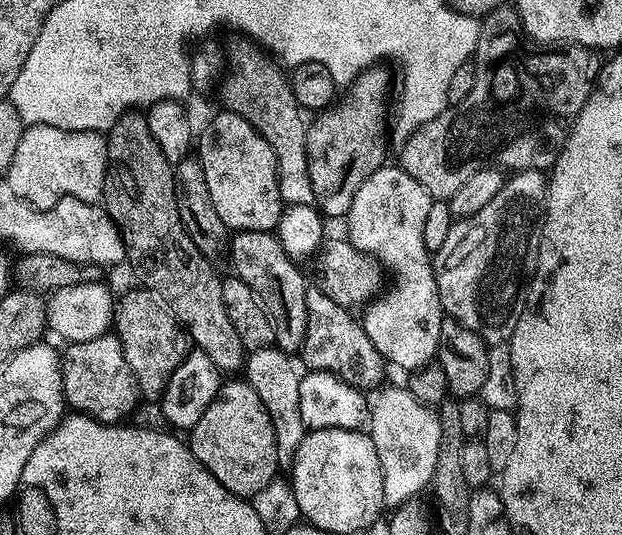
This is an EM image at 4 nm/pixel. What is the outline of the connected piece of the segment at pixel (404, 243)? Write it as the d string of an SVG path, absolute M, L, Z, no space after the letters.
M386 164L380 166L363 184L351 200L351 206L347 215L349 222L349 233L347 239L355 249L372 256L382 267L390 266L394 270L393 283L389 286L389 291L378 293L364 307L365 318L363 325L367 336L371 336L371 344L379 348L379 352L385 358L386 363L398 366L404 372L420 370L437 357L437 345L439 344L439 328L443 311L439 292L435 284L433 275L433 264L431 252L424 246L424 225L427 219L427 212L430 211L434 198L407 172L397 164Z

